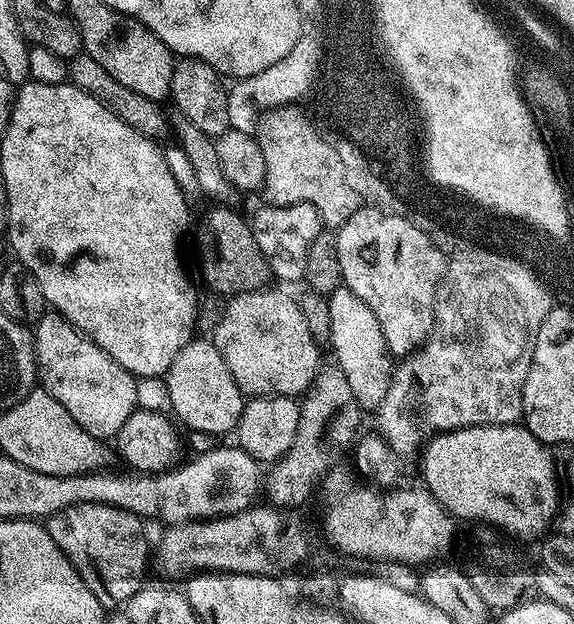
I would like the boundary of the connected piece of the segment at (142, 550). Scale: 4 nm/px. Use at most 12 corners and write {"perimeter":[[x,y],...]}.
{"perimeter":[[77,502],[52,540],[104,608],[143,589],[137,514]]}

